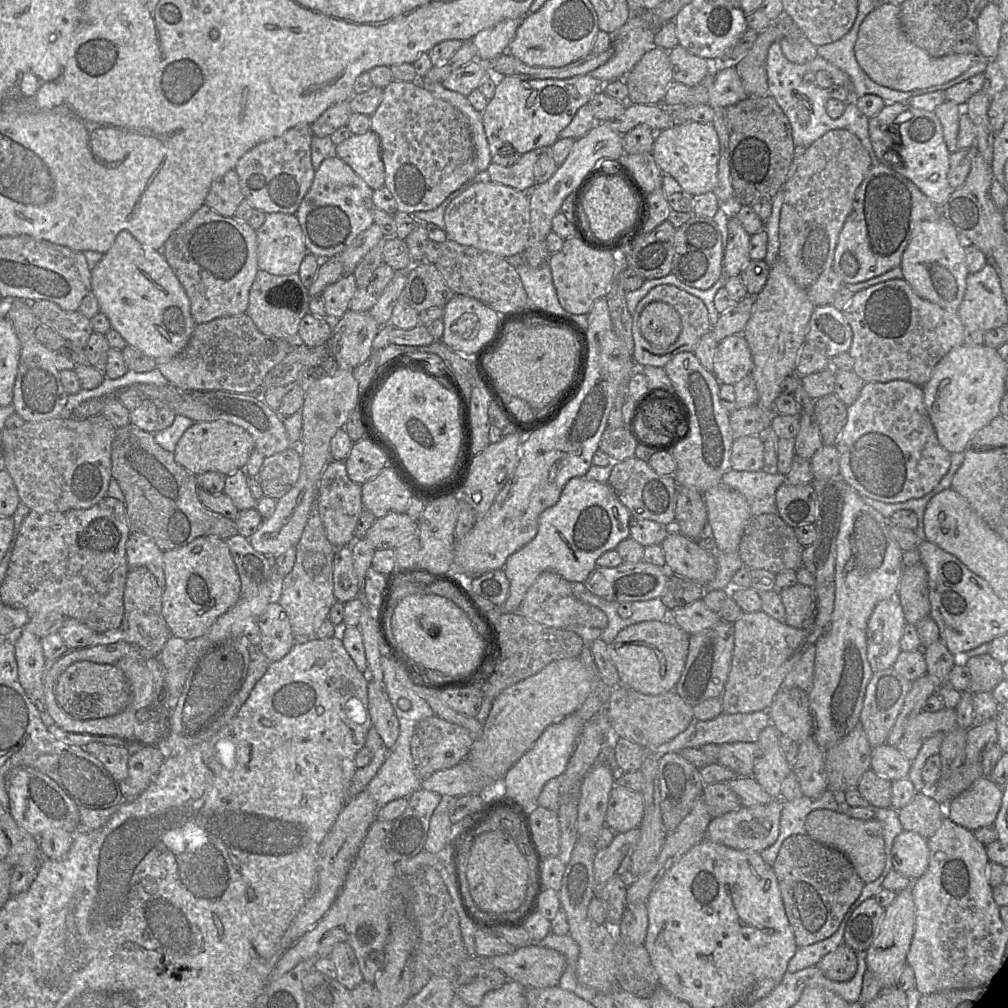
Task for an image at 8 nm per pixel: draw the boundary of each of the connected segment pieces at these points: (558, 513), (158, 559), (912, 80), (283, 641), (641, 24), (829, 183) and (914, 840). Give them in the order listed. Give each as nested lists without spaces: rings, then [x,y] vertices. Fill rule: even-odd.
[[[585,476],[573,477],[563,487],[558,502],[545,509],[538,517],[535,537],[524,547],[508,557],[503,567],[509,580],[509,594],[502,605],[503,613],[519,611],[522,600],[536,578],[543,572],[555,572],[569,583],[584,583],[590,572],[597,567],[597,558],[606,551],[616,549],[617,544],[629,538],[631,513],[618,499],[608,483],[588,480]]]
[[[131,533],[126,543],[126,553],[130,568],[139,566],[148,568],[164,589],[164,551],[150,537],[140,533]]]
[[[890,3],[876,7],[866,16],[858,33],[855,55],[861,68],[874,82],[904,92],[947,83],[982,58],[979,54],[929,55],[907,38],[900,23],[900,6]]]
[[[271,602],[257,618],[260,629],[259,647],[270,661],[283,658],[296,643],[288,617],[277,602]]]
[[[632,16],[614,33],[611,33],[613,55],[589,75],[604,83],[624,77],[642,56],[654,47],[654,29],[642,16]]]
[[[845,129],[827,132],[800,156],[800,162],[792,177],[788,177],[783,186],[784,200],[779,221],[779,258],[788,269],[790,276],[801,287],[807,289],[825,271],[832,269],[834,252],[839,233],[850,213],[853,199],[872,166],[869,152],[860,139]]]
[[[903,829],[893,842],[892,868],[913,881],[922,876],[929,863],[928,839]]]

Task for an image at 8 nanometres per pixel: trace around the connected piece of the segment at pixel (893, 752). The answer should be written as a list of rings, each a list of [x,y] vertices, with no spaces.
[[[883,743],[872,750],[870,769],[890,781],[908,778],[911,765],[896,746]]]

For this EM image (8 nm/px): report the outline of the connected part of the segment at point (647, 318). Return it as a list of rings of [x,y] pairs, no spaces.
[[[651,302],[639,317],[644,339],[653,347],[667,349],[676,342],[682,329],[681,317],[665,302]]]

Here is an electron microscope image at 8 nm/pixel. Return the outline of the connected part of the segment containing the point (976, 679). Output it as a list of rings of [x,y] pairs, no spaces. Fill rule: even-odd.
[[[988,653],[965,657],[963,660],[970,672],[969,691],[971,693],[991,692],[1004,680],[1002,664]]]

